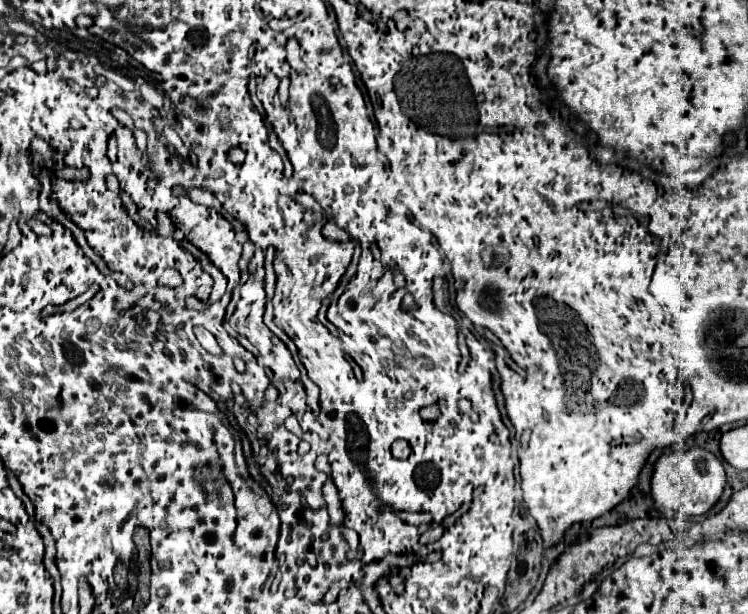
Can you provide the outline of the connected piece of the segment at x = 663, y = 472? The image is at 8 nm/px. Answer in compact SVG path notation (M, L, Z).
M692 448L686 454L664 454L658 458L652 476L654 506L664 518L691 518L706 514L722 496L726 474L722 462L704 448Z

